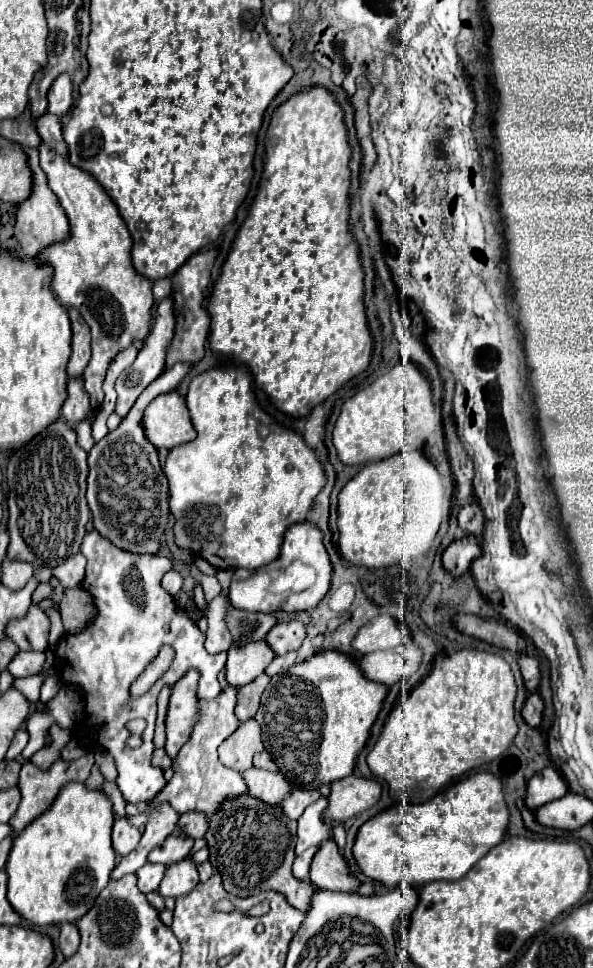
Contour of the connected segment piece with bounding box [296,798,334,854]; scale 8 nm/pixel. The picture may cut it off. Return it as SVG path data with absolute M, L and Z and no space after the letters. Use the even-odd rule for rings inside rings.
M320 798L308 810L298 818L298 844L296 854L302 854L310 846L318 846L320 842L326 842L332 838L334 826L322 818L324 810L328 806L326 798Z

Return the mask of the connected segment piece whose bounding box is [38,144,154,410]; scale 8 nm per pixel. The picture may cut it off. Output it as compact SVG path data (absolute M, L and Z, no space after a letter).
M40 144L40 168L46 172L48 186L52 188L52 192L58 196L62 208L66 210L66 216L70 222L70 240L64 244L58 242L54 246L48 246L46 250L42 250L38 260L44 264L50 264L54 268L52 288L54 288L54 294L62 300L60 304L64 308L76 308L82 314L84 322L90 326L92 360L90 360L88 368L84 370L84 390L90 396L92 408L98 410L104 400L102 384L104 384L106 370L108 370L110 362L114 360L114 356L120 350L126 350L128 346L132 346L134 340L142 342L150 332L150 322L152 322L150 312L154 306L152 282L134 270L132 258L130 258L132 236L130 236L124 220L120 218L116 204L108 198L108 194L100 188L100 184L90 174L72 166L66 158L56 158L56 154L52 154L52 150L44 150L44 144Z

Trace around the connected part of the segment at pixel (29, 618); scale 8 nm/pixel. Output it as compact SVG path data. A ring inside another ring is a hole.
M32 606L20 622L12 622L12 626L8 626L8 638L16 642L20 650L46 650L48 636L50 620L38 606Z

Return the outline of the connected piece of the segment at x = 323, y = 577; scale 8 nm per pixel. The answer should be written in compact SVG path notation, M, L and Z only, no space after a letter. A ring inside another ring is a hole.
M312 522L292 524L280 548L280 556L262 568L252 570L234 570L230 582L230 604L234 608L252 610L252 612L298 612L298 610L312 610L328 592L332 578L332 564L326 554L322 532Z

